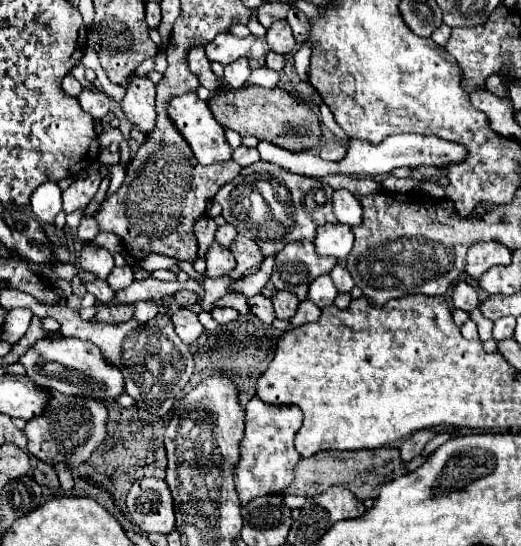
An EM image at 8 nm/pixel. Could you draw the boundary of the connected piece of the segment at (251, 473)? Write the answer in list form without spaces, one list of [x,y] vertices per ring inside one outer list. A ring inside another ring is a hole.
[[[253,396],[245,406],[245,438],[241,440],[241,460],[235,466],[235,482],[241,504],[251,502],[257,496],[281,494],[293,480],[293,468],[299,462],[295,450],[295,434],[301,428],[299,406],[265,406]]]

